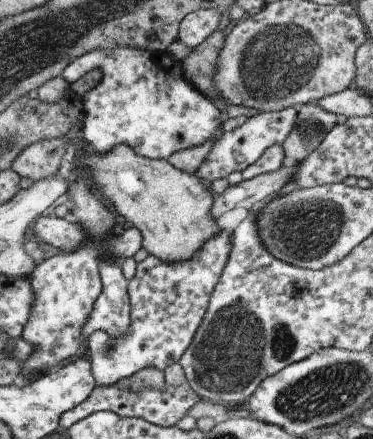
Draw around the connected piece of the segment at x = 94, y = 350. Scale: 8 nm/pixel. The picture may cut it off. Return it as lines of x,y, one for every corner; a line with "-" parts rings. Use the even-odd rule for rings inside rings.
228,227
211,237
189,261
165,263
149,254
137,264
136,273
128,281
130,297
129,329
121,337
111,337
97,330
86,340
91,361
91,373
96,385
111,385
125,377
135,375
145,367
165,371
192,345
197,328
201,325
211,293
219,283
219,277
229,261
233,229

